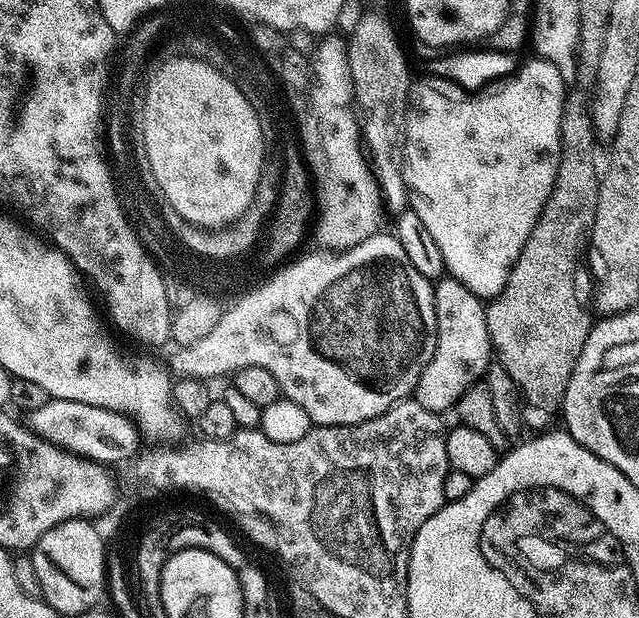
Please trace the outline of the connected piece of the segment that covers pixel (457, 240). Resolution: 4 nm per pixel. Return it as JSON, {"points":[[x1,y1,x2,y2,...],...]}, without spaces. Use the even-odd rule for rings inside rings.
{"points":[[535,56,532,62,527,62,523,67,516,69,513,76,508,77,498,88,490,92,479,92,474,96,459,96,463,98,450,98,439,90,434,90,427,82,412,81,407,92,407,115,405,116,405,140,403,141,403,179,407,185,407,200,409,208,421,216,425,229,431,233,437,248,441,251,444,271,450,277,456,278,461,285,469,288,479,298,490,300,496,298,505,288,505,280,509,280,509,272,521,256,521,248,525,248,525,240,529,240,529,232,533,232,533,224,541,216,545,204,549,200,549,192,553,188,553,180,557,176,557,164,561,160,561,112,563,102,569,93,565,79,553,64,545,59]]}

